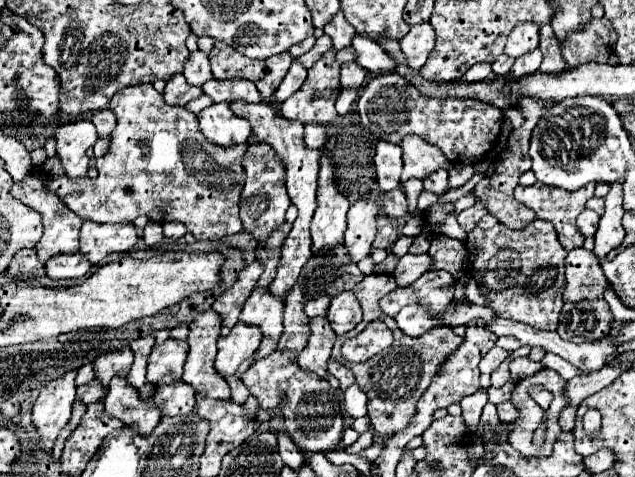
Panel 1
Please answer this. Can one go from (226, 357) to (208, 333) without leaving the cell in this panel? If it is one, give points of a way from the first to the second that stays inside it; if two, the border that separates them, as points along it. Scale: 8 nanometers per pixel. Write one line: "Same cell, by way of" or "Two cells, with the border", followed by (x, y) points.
Two cells, with the border (220, 336), (218, 340), (218, 351), (214, 366), (215, 369), (220, 373), (220, 376), (226, 378)

